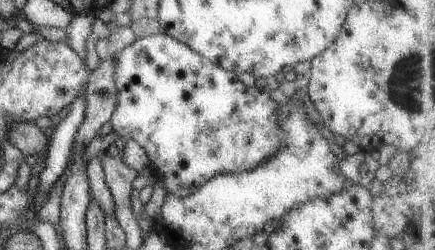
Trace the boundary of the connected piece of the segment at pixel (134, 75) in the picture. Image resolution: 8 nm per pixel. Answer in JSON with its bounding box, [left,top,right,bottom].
[109,33,283,198]

